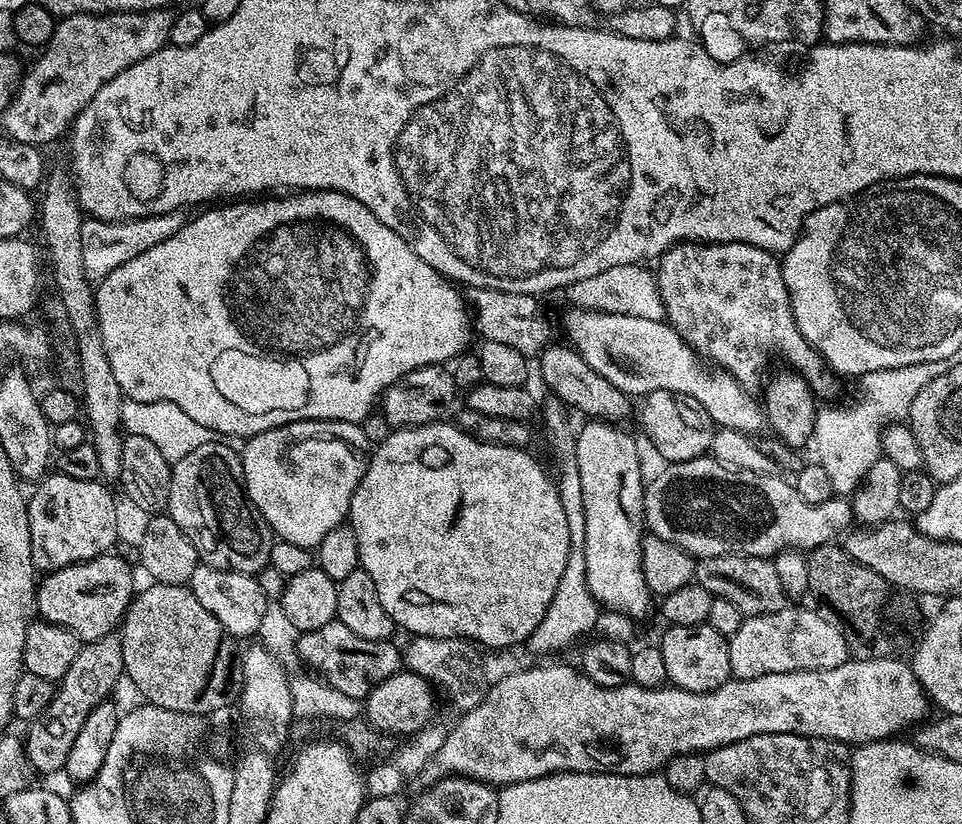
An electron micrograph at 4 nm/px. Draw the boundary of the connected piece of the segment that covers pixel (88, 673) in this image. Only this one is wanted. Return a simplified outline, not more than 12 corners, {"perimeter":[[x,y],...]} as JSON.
{"perimeter":[[119,635],[89,640],[27,725],[37,773],[59,773],[86,714],[124,675]]}

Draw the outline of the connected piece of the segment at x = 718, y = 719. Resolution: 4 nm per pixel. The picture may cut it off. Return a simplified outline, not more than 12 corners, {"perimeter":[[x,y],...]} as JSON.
{"perimeter":[[907,659],[713,692],[500,676],[420,771],[656,774],[758,734],[845,746],[929,719]]}

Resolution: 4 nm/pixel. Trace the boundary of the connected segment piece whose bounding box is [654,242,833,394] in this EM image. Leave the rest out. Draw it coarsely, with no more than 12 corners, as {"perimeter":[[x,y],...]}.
{"perimeter":[[742,242],[674,244],[664,320],[753,386],[771,352],[831,386],[781,261]]}

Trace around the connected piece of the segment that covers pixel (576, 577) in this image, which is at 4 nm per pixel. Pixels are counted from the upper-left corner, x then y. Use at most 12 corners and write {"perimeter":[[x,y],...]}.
{"perimeter":[[558,397],[543,401],[570,526],[562,582],[533,641],[552,652],[593,629],[576,432]]}

